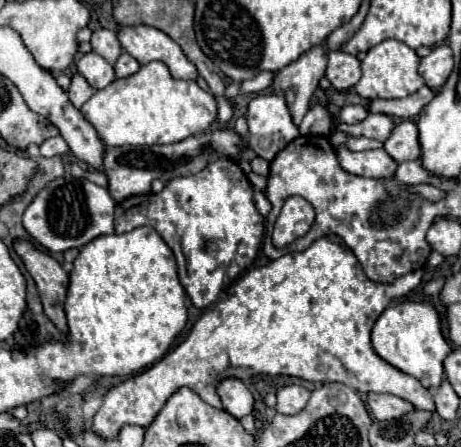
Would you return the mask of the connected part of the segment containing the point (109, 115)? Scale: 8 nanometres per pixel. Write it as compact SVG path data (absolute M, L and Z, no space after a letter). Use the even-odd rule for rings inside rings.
M150 62L140 66L140 70L128 78L116 78L110 86L100 88L94 92L90 100L86 100L80 108L82 116L94 124L98 130L98 136L106 142L106 146L154 146L154 144L174 144L180 140L186 140L188 136L194 136L196 132L204 132L214 120L216 120L216 98L202 90L196 82L190 80L174 80L168 72L168 66L164 62Z

